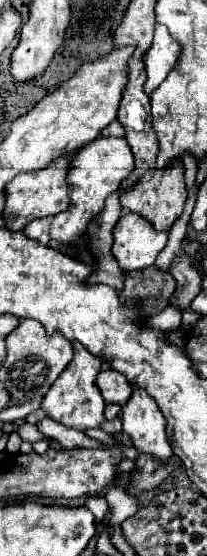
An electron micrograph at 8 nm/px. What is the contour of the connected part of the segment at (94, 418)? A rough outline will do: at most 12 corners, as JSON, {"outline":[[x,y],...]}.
{"outline":[[82,344],[44,396],[48,418],[86,432],[102,428],[96,386],[102,360]]}

